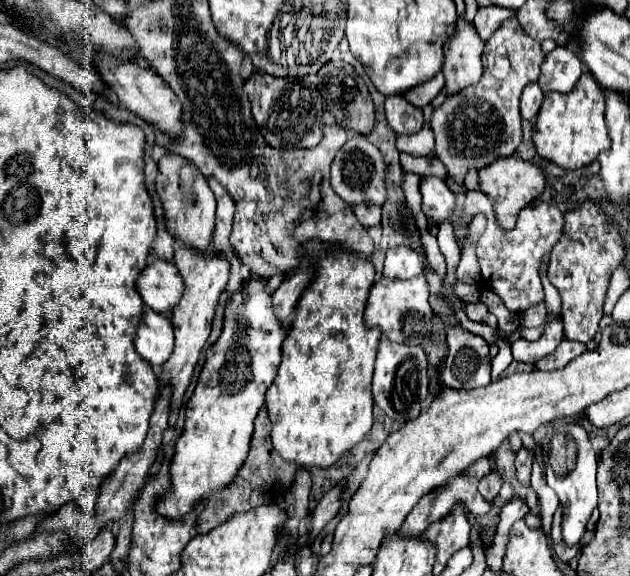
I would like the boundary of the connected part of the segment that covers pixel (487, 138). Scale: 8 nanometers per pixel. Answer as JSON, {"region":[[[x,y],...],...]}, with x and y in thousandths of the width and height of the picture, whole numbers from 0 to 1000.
{"region":[[[806,30],[803,36],[797,36],[797,43],[784,54],[784,61],[771,71],[768,82],[768,130],[765,141],[737,155],[727,165],[717,165],[705,175],[702,186],[695,186],[686,196],[686,227],[692,238],[692,273],[708,286],[711,293],[711,307],[724,318],[724,321],[737,321],[737,304],[746,290],[765,293],[771,286],[778,286],[787,276],[797,273],[810,273],[819,255],[829,248],[829,220],[825,220],[825,165],[829,155],[838,144],[854,141],[857,130],[857,113],[863,106],[863,92],[857,85],[857,75],[835,64],[832,50],[825,47],[819,30]]]}

